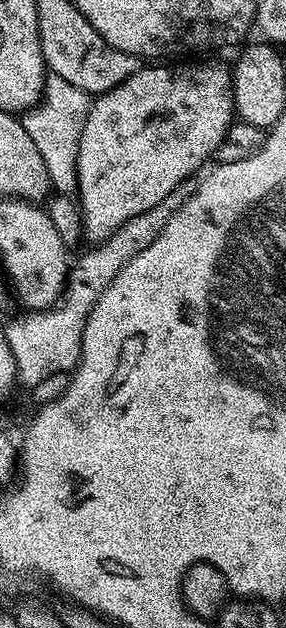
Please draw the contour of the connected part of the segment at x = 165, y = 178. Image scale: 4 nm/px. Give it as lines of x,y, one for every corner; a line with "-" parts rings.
192,61
189,67
164,67
168,65
150,65
147,69
143,68
136,72
127,82
122,85
110,89
105,95
99,96
93,102
90,113
86,119
86,129
82,129
82,141
78,145
78,181
76,182
76,190
78,192
78,202
80,211
84,214
84,234
93,244
103,243
105,239
110,238
119,227
129,223
134,217
138,217
142,213
146,213
150,209
154,209
154,205
158,205
166,197
170,197
170,193
178,185
182,185
182,181
193,178
197,173
196,170
203,165
207,159
211,160
215,156
216,150
226,137
226,133
232,128
234,122
234,112
236,110
236,102
234,101
234,93
232,92
232,71
224,68
220,63
204,63
208,61

